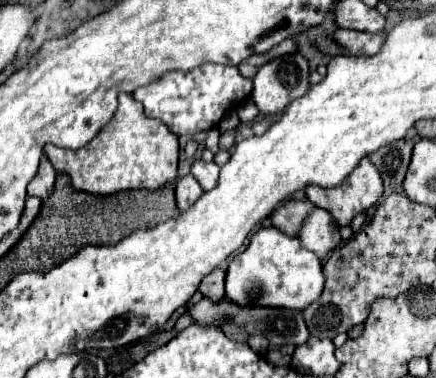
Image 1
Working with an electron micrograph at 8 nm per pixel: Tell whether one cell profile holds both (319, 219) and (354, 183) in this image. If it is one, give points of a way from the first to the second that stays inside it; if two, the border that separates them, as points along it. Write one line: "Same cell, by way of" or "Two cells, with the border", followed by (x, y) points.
Two cells, with the border (316, 207), (324, 208), (325, 210), (327, 210), (327, 212), (330, 212), (340, 227)

